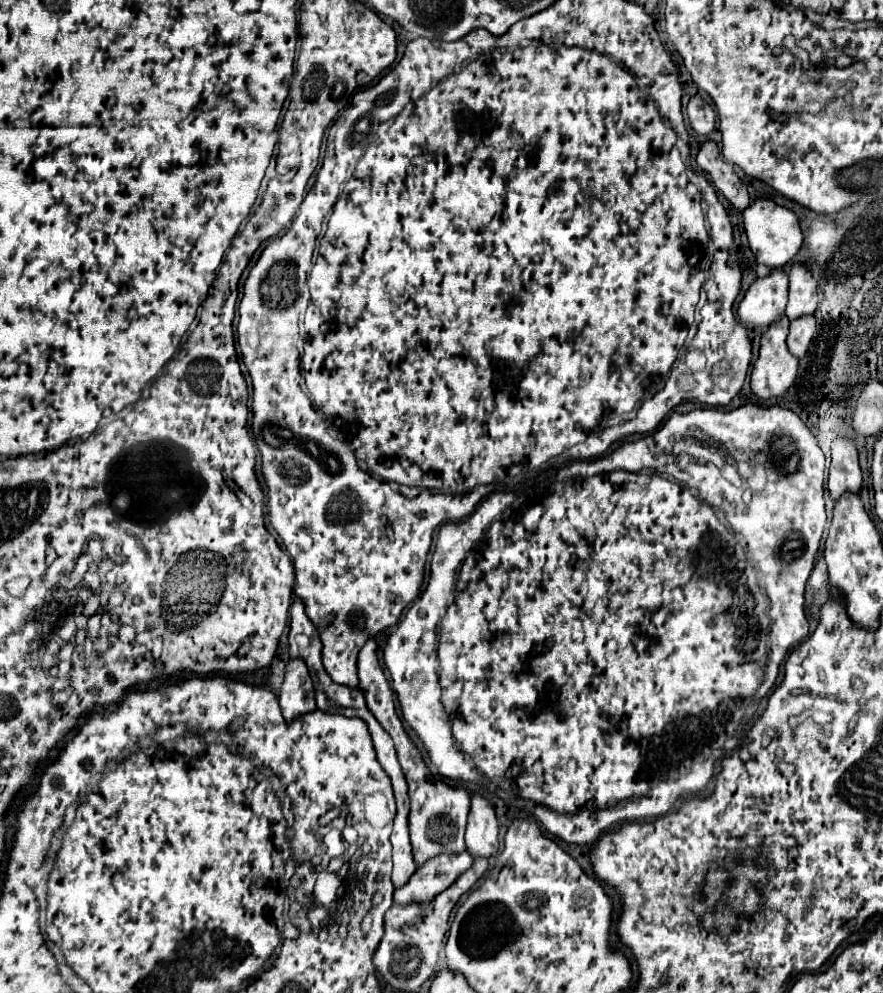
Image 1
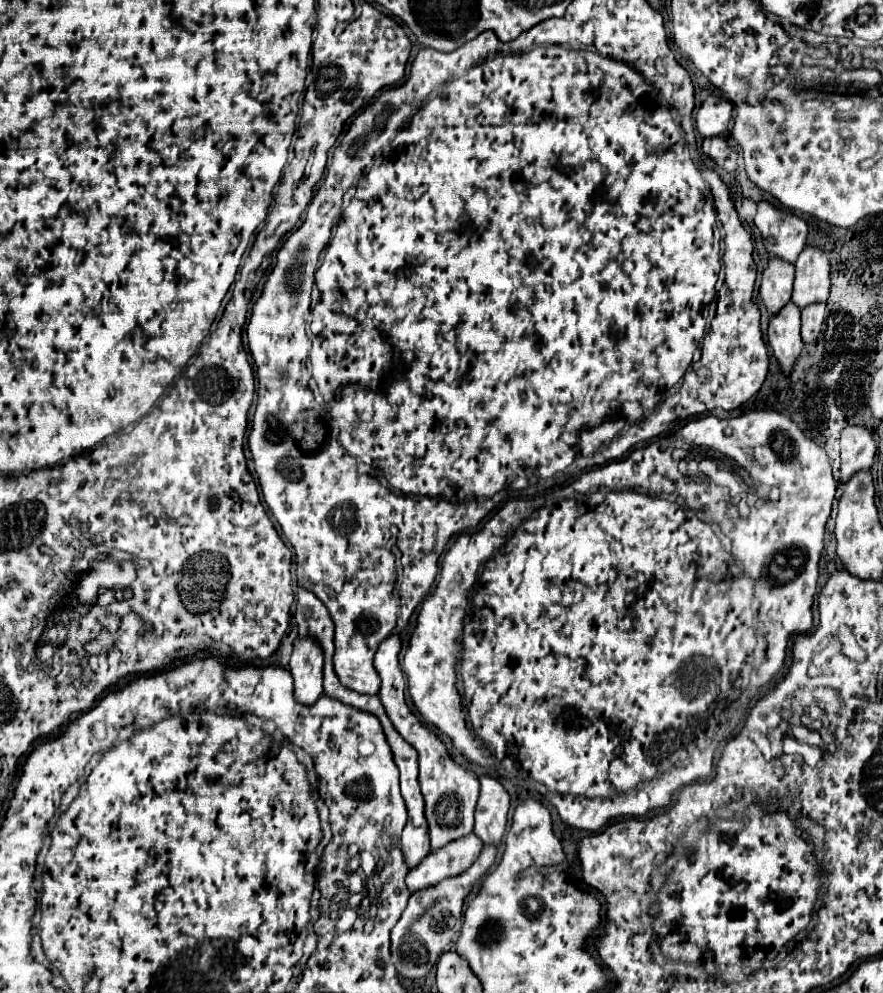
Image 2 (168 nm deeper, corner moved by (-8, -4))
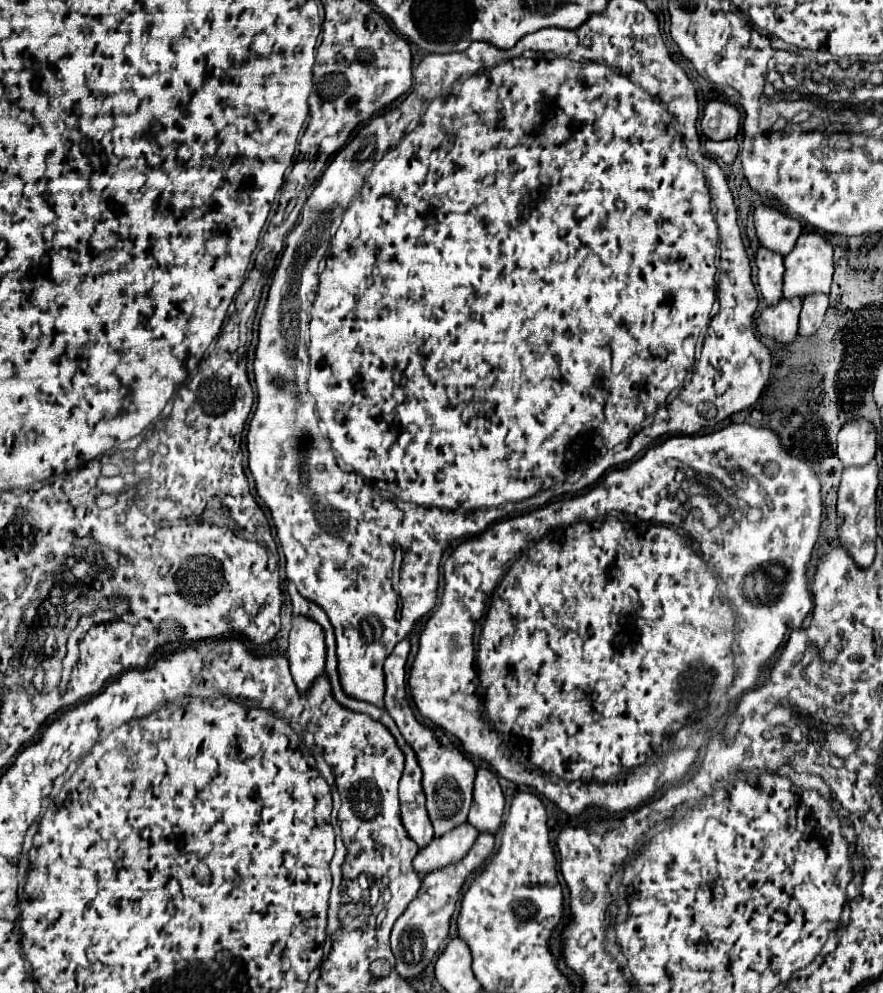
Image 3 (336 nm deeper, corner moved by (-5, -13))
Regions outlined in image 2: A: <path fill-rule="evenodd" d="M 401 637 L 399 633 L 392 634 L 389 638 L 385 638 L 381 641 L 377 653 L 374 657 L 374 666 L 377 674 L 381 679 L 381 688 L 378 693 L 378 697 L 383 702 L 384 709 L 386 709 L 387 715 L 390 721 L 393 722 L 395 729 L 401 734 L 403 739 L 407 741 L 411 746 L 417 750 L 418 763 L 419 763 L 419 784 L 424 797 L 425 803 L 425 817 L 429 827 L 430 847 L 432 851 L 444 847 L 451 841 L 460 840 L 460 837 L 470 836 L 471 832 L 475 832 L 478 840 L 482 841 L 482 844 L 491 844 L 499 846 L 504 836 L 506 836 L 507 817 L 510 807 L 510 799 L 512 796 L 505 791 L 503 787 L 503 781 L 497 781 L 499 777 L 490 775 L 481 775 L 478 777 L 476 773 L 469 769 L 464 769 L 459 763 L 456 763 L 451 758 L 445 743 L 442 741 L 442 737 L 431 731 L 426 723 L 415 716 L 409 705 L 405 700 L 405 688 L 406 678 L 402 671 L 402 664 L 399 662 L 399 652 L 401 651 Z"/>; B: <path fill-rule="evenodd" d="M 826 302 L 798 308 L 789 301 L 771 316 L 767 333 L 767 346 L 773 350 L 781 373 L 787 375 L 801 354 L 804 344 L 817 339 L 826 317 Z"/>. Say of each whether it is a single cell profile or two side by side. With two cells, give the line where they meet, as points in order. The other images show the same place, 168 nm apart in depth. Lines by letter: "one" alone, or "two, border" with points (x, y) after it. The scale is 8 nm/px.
A: two, border (478, 777), (479, 791), (473, 811), (474, 831)
B: two, border (800, 308), (799, 332), (804, 343)

